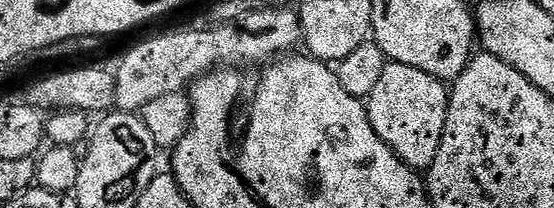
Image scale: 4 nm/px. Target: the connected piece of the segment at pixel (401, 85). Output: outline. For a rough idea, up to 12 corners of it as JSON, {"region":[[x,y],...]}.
{"region":[[385,64],[366,98],[374,131],[411,169],[431,169],[450,89]]}

